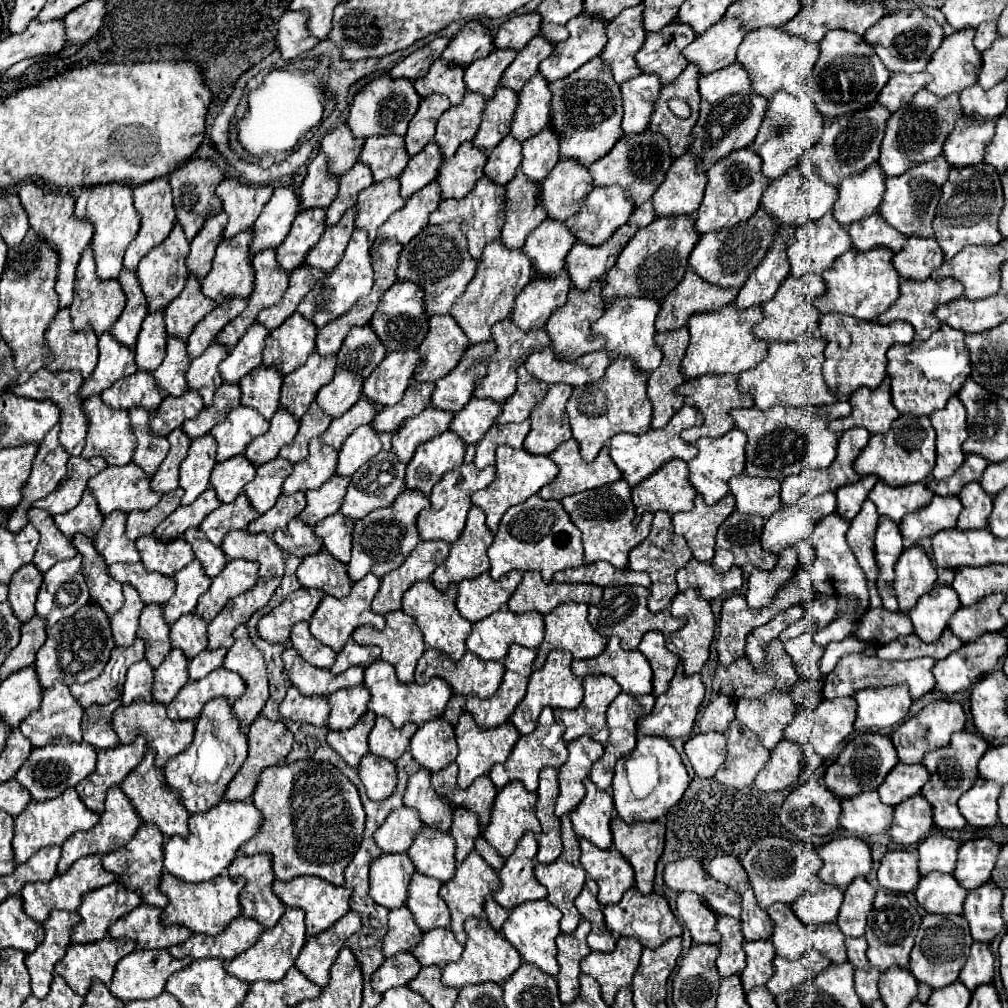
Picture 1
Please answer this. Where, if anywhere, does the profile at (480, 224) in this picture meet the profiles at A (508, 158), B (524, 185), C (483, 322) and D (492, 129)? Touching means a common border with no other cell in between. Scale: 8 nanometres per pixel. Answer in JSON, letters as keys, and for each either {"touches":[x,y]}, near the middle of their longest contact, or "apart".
{"A":{"touches":[493,180]},"B":{"touches":[504,211]},"C":{"touches":[488,243]},"D":"apart"}

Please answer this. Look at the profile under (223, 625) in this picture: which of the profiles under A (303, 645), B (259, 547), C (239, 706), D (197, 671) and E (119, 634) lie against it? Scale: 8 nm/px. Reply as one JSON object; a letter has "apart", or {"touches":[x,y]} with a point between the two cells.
{"A":"apart","B":{"touches":[269,579]},"C":{"touches":[232,634]},"D":{"touches":[217,648]},"E":"apart"}

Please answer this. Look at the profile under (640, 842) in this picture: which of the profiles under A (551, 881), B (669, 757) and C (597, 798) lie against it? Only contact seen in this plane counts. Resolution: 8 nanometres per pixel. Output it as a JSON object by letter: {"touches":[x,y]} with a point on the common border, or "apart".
{"A":"apart","B":{"touches":[636,821]},"C":{"touches":[611,831]}}

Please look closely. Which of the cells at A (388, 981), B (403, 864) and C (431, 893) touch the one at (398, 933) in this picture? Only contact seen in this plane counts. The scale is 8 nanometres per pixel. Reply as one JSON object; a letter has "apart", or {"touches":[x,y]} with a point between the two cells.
{"A":{"touches":[398,953]},"B":{"touches":[397,907]},"C":{"touches":[413,918]}}

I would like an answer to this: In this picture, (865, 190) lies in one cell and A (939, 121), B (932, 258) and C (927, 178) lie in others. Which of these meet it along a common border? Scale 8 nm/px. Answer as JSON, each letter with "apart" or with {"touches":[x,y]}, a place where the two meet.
{"A":{"touches":[882,169]},"B":"apart","C":{"touches":[883,194]}}

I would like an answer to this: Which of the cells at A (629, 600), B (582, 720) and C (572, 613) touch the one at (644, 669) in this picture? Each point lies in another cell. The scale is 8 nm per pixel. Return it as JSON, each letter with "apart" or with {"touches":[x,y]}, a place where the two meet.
{"A":{"touches":[621,644]},"B":{"touches":[605,675]},"C":{"touches":[596,655]}}

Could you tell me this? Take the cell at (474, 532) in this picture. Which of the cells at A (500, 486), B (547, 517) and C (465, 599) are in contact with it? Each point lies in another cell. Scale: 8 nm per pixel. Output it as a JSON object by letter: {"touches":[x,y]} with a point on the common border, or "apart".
{"A":{"touches":[484,516]},"B":{"touches":[487,552]},"C":{"touches":[473,577]}}

